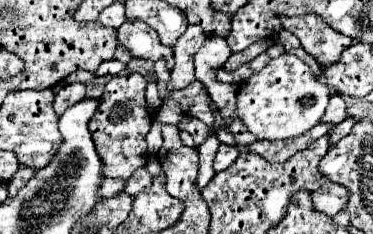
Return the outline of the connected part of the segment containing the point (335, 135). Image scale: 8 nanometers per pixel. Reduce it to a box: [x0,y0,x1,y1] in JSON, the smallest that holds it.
[330,117,356,145]

